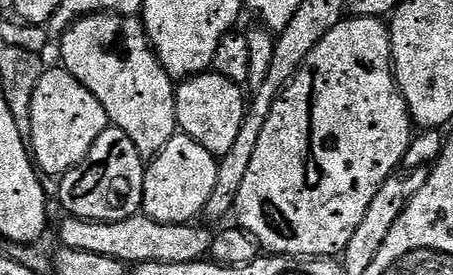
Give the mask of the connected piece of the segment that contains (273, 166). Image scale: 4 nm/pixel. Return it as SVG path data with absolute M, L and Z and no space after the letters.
M344 18L342 23L329 29L329 33L325 33L321 45L317 45L317 49L309 53L301 70L296 73L291 84L275 102L265 121L265 129L261 129L261 141L257 141L257 149L253 149L253 161L249 161L249 173L245 173L245 181L241 181L241 193L237 193L234 209L234 214L239 215L238 226L249 232L258 241L260 248L271 255L304 259L338 256L349 245L353 233L357 233L357 225L361 225L373 197L383 188L383 182L396 174L411 144L413 120L407 102L403 100L403 94L395 81L395 69L391 62L391 32L388 24L381 19L351 18Z

